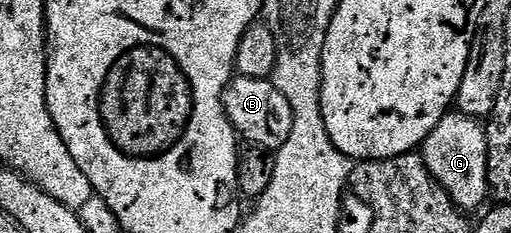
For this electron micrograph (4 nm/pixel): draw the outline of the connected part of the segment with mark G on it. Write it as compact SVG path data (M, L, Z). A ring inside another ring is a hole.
M447 114L428 134L420 149L420 160L434 183L452 198L454 207L470 214L488 200L486 186L486 130L475 117Z

